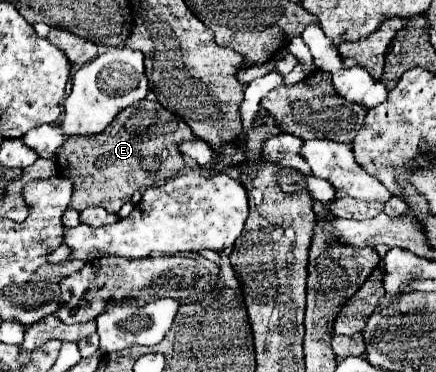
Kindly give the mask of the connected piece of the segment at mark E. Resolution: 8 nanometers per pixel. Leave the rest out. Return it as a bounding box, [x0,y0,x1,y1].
[56,98,194,214]

